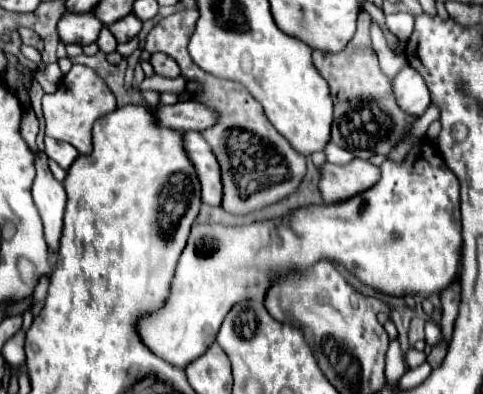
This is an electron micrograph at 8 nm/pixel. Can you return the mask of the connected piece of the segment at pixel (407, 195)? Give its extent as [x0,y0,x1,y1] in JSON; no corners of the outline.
[136,135,462,369]

